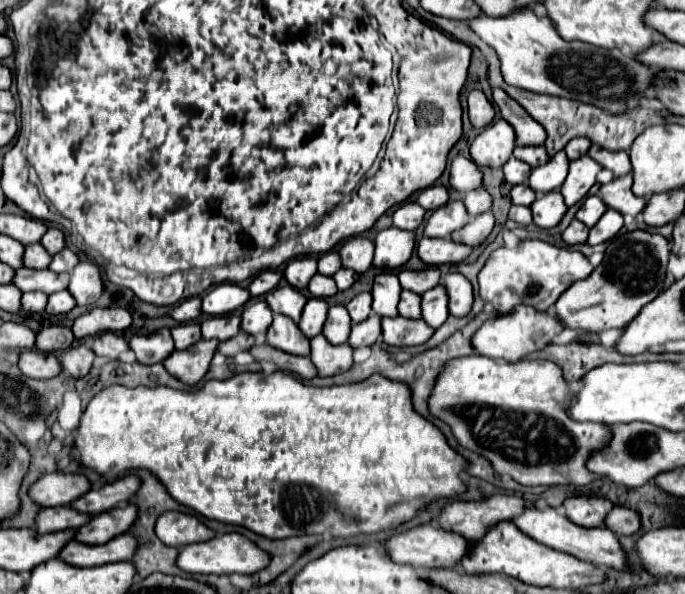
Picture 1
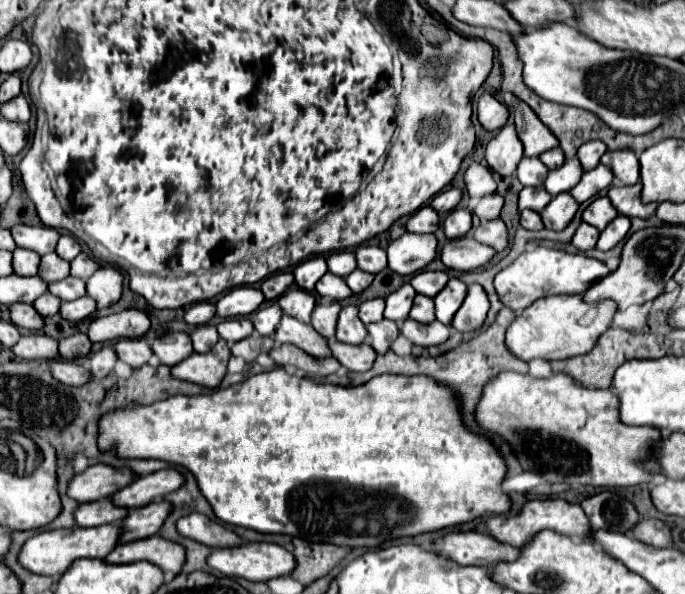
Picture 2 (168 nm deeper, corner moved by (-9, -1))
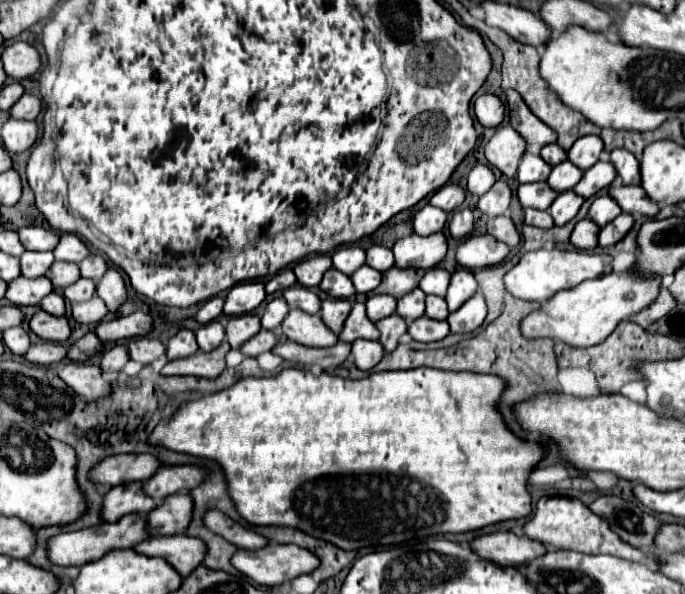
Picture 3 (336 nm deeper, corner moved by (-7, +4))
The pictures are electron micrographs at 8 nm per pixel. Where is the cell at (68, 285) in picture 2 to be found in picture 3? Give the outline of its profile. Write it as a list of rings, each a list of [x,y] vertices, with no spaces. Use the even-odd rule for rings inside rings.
[[[80,277],[76,283],[64,287],[62,295],[64,295],[68,301],[72,301],[72,303],[76,303],[76,301],[86,301],[86,299],[90,299],[90,297],[94,295],[94,285],[92,285],[92,283],[94,283],[92,279],[82,279],[82,277]]]

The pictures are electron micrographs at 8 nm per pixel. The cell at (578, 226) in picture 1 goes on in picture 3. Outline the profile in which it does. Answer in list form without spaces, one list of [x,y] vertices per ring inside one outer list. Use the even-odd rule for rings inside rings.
[[[586,217],[576,223],[572,237],[570,237],[570,243],[576,249],[594,249],[598,245],[598,231],[600,231],[600,227],[592,219]]]

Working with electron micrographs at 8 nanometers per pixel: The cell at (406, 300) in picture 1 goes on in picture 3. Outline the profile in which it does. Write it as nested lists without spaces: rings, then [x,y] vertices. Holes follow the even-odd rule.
[[[426,295],[426,317],[432,319],[446,319],[448,317],[448,307],[444,303],[444,297],[436,297],[436,295]]]

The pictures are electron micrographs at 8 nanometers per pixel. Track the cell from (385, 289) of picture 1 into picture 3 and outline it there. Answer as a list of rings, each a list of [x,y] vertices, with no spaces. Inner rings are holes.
[[[414,289],[410,293],[406,293],[404,297],[398,299],[398,305],[396,305],[396,313],[400,317],[404,317],[406,321],[414,321],[416,317],[422,317],[424,315],[424,291],[420,289]]]

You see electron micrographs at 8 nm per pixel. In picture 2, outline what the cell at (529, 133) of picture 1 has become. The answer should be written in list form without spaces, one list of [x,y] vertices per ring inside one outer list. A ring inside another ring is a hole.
[[[510,92],[504,94],[504,104],[508,106],[508,110],[514,116],[516,132],[524,144],[526,156],[538,156],[546,150],[552,150],[554,146],[558,146],[558,140],[554,138],[554,134],[538,120],[538,116],[534,116],[534,112],[528,104],[518,100]]]

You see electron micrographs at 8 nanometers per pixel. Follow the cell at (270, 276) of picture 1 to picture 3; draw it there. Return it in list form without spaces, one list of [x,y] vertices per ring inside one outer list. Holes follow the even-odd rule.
[[[284,269],[266,283],[266,293],[272,295],[274,291],[284,291],[286,287],[292,287],[292,285],[296,285],[296,275],[292,273],[292,269]]]

